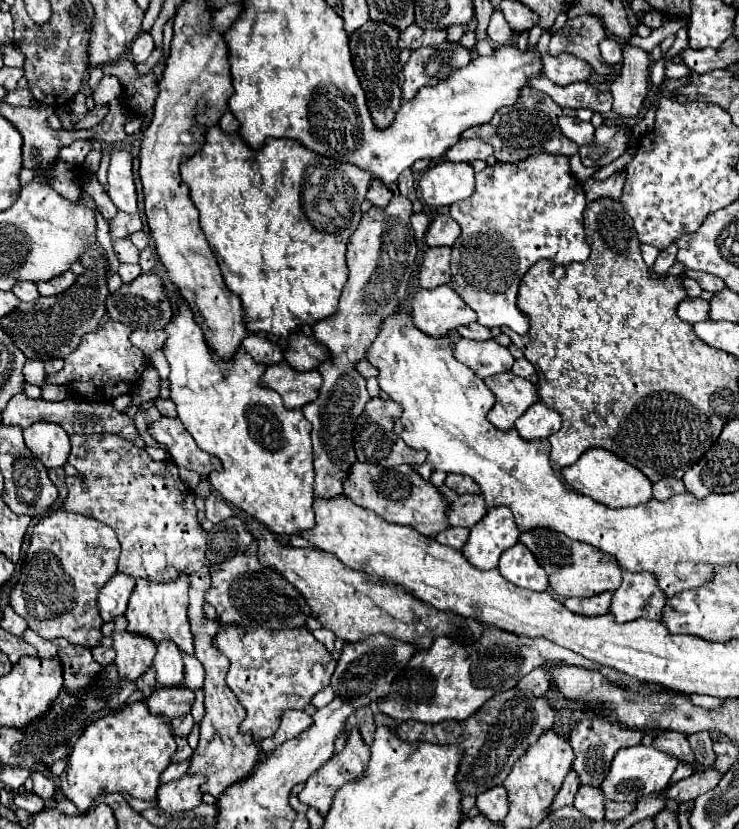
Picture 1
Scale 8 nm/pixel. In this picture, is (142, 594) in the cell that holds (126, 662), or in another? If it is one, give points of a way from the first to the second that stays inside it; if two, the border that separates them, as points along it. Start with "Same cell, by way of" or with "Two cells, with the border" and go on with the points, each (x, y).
Two cells, with the border (124, 615), (127, 618), (127, 629), (131, 633), (138, 633), (140, 636), (150, 637), (150, 640), (153, 640), (154, 644), (157, 644)

